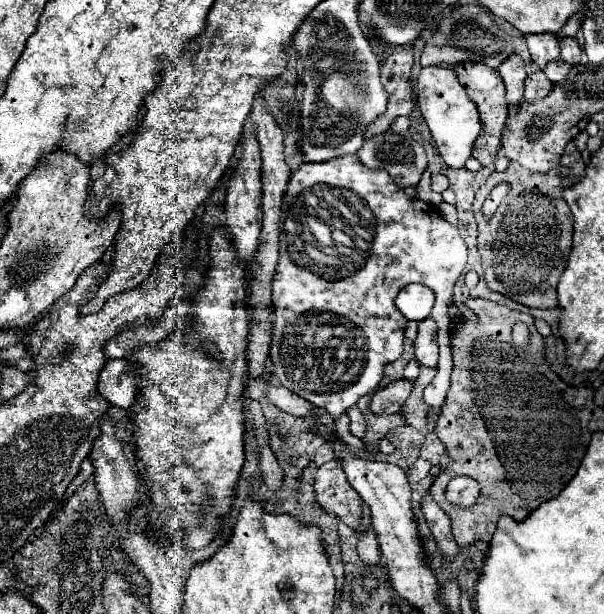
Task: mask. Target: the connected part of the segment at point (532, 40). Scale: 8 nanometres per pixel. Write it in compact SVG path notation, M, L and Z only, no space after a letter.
M527 34L525 36L533 62L543 70L553 58L559 58L557 36L553 34Z

